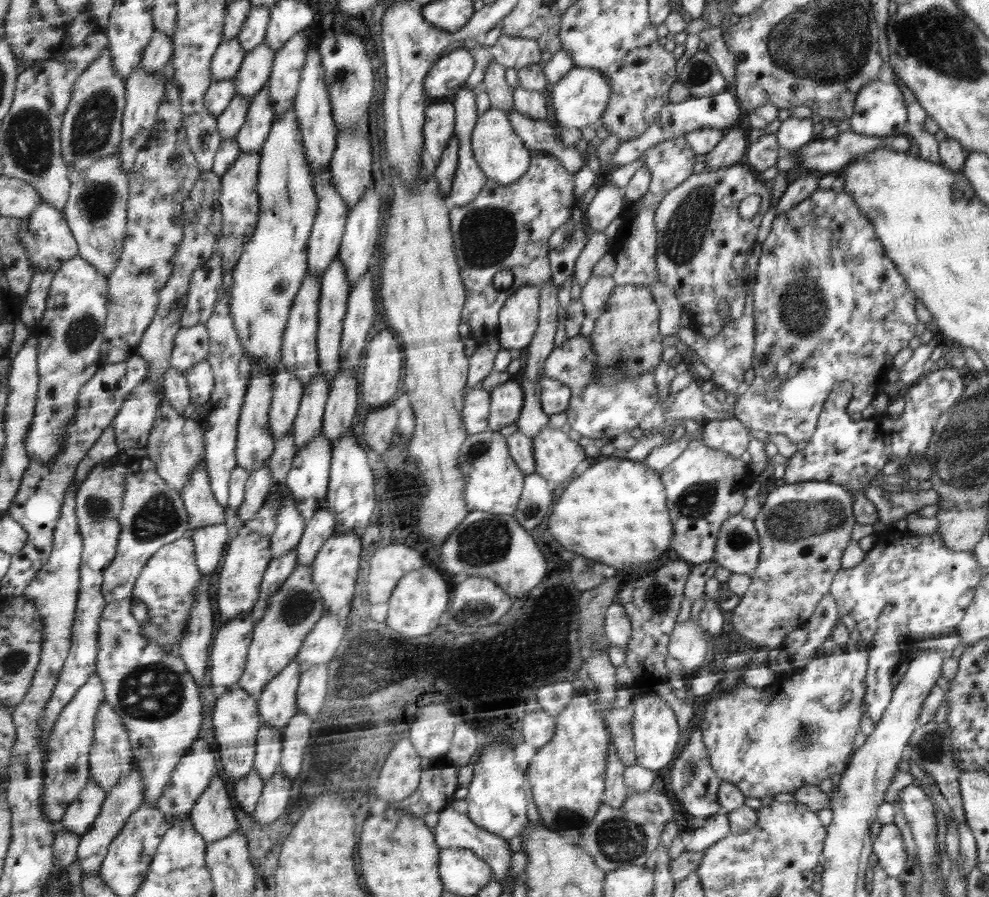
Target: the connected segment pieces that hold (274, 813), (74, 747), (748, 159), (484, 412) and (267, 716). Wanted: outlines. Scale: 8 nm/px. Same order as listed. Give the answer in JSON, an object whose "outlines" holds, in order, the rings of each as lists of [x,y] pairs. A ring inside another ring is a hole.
{"outlines":[[[[280,769],[272,775],[270,781],[264,783],[262,795],[259,796],[253,818],[260,825],[268,825],[288,806],[288,796],[290,796],[290,782],[284,772]]],[[[95,672],[79,688],[59,714],[46,749],[43,811],[52,823],[60,824],[68,806],[84,790],[90,777],[90,748],[95,740],[95,718],[105,700],[104,685]]],[[[774,133],[762,135],[746,151],[743,162],[757,174],[776,165],[783,151]]],[[[476,385],[467,394],[464,402],[463,423],[467,434],[478,434],[488,430],[487,422],[490,407],[490,393],[481,385]]],[[[295,658],[265,686],[258,696],[262,722],[272,728],[282,728],[291,722],[298,711],[298,686],[303,672]]]]}

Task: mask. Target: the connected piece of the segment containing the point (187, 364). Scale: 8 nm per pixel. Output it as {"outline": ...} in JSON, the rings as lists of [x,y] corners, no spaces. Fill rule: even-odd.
{"outline":[[[205,325],[184,328],[176,334],[174,352],[171,354],[171,368],[186,371],[202,360],[207,360],[211,346]]]}

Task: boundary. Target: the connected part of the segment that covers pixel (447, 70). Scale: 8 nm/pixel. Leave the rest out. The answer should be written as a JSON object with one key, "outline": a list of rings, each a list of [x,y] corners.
{"outline":[[[464,46],[458,48],[450,54],[447,52],[445,55],[436,62],[427,76],[425,85],[427,86],[427,93],[429,97],[444,97],[453,96],[458,93],[460,89],[466,86],[466,79],[469,78],[472,70],[474,69],[474,51],[465,49]]]}

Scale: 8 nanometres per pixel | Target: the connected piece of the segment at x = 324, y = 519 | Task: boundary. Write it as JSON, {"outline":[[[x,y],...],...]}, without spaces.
{"outline":[[[327,505],[317,510],[315,516],[307,523],[303,538],[297,546],[300,566],[311,566],[318,555],[318,550],[333,534],[334,525],[335,514],[327,510]]]}

